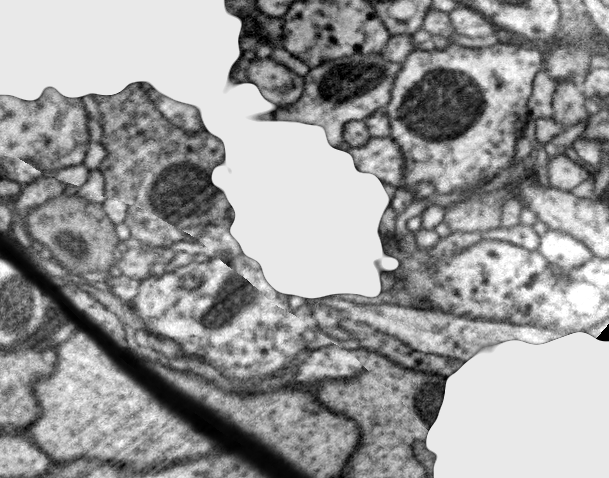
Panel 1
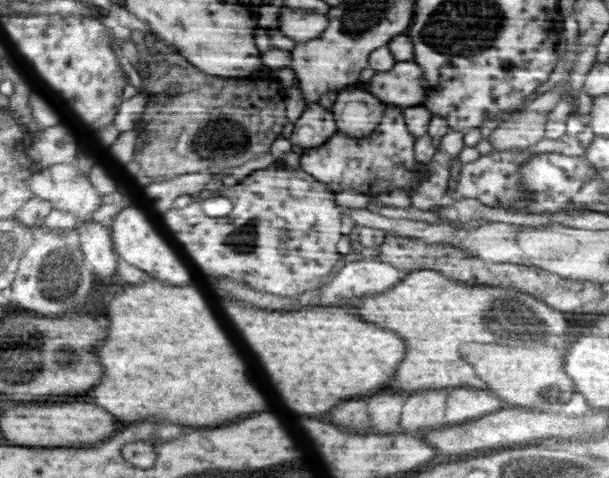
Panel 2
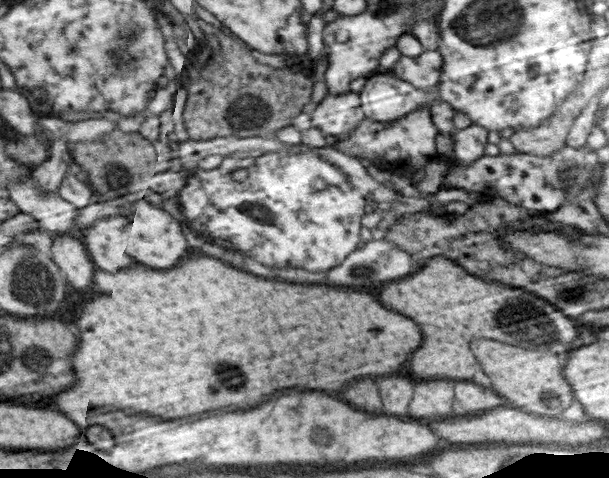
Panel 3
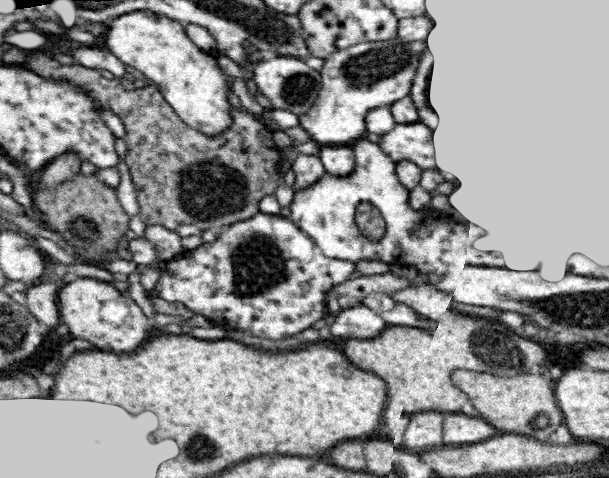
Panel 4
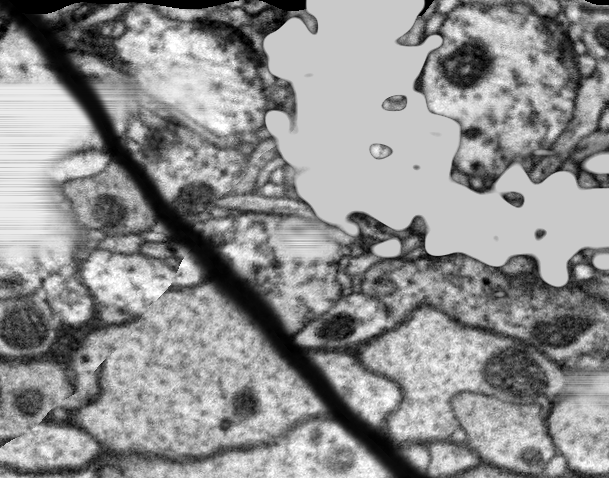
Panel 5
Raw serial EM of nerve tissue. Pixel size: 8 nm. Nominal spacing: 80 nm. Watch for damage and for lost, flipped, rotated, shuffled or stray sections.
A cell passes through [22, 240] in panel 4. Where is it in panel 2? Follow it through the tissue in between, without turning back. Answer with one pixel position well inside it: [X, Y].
[66, 185]

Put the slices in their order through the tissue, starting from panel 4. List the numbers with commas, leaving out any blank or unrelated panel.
4, 1, 2, 3, 5

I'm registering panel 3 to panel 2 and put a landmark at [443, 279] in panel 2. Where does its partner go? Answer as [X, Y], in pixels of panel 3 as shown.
[458, 268]

